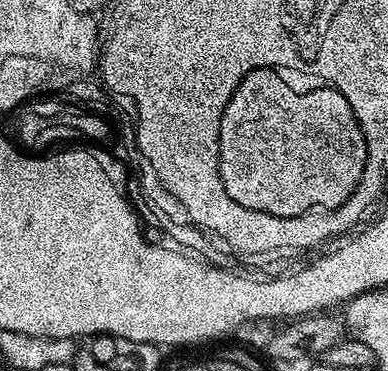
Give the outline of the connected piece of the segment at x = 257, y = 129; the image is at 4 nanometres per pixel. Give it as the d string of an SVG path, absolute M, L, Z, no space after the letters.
M261 67L248 73L232 93L232 101L224 109L224 117L220 121L220 141L218 142L218 164L220 177L224 181L224 189L228 189L228 197L236 201L236 205L244 205L244 209L256 209L260 213L272 213L276 217L296 217L307 215L315 209L329 209L338 207L358 187L360 177L364 173L366 164L366 138L354 116L354 110L348 105L345 97L334 87L317 87L311 91L298 90L295 95L290 95L291 84L277 70Z

